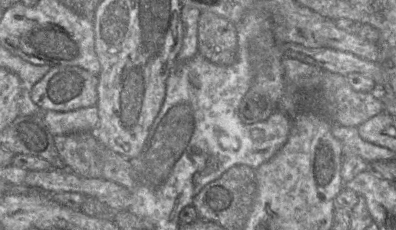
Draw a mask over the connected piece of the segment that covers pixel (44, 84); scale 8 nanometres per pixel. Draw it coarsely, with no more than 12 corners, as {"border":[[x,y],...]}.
{"border":[[54,66],[30,87],[42,110],[96,106],[98,76]]}

